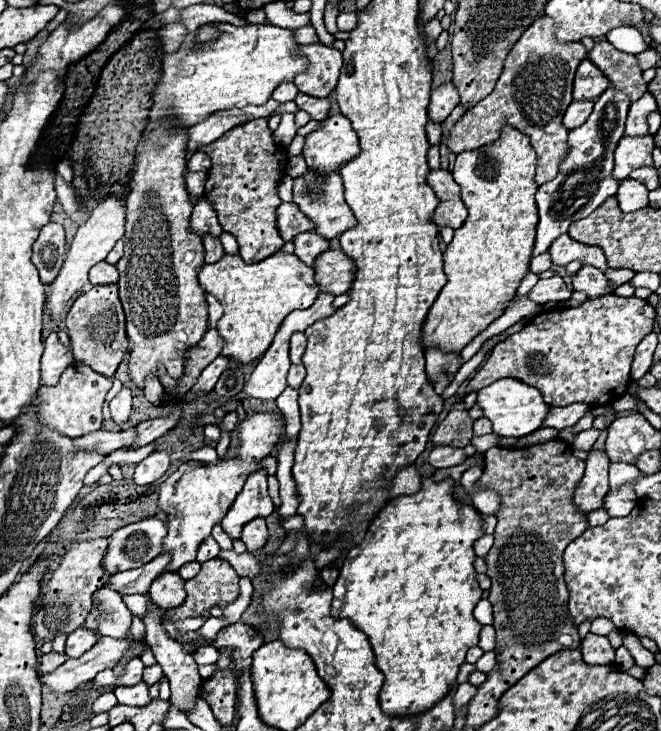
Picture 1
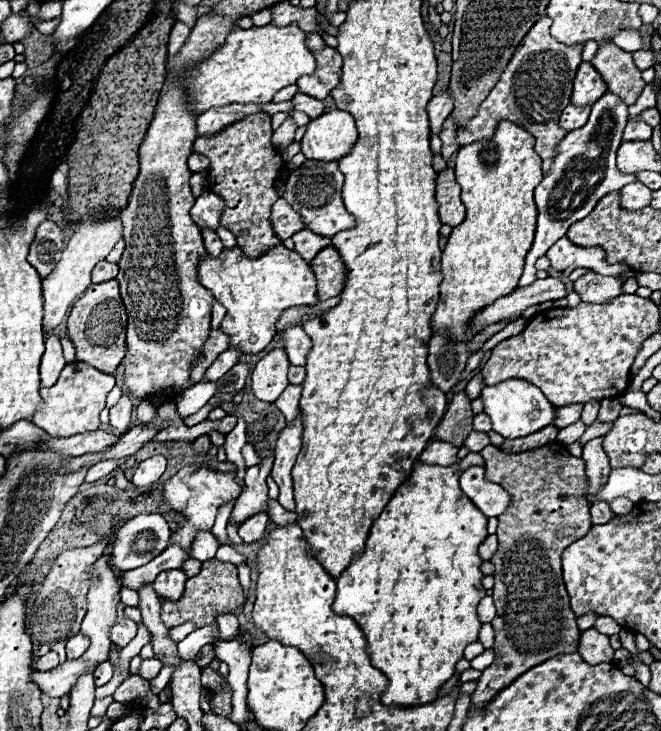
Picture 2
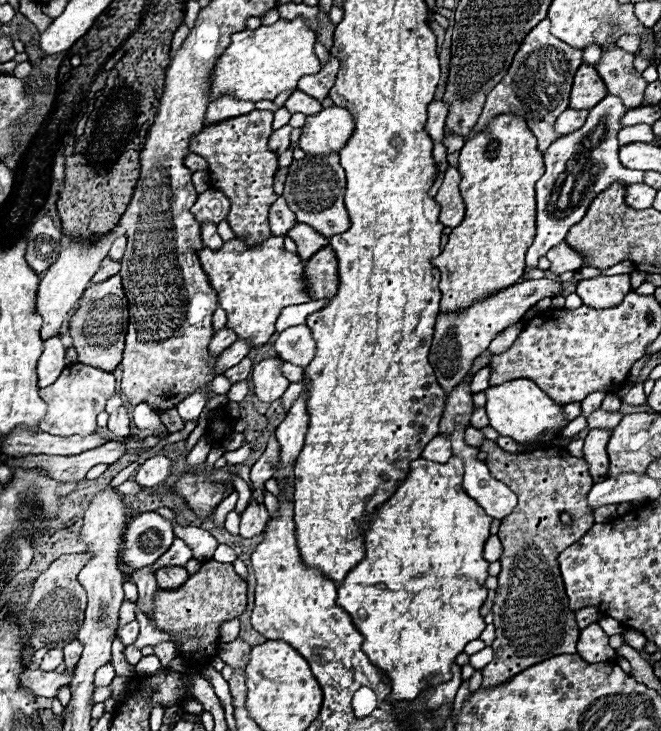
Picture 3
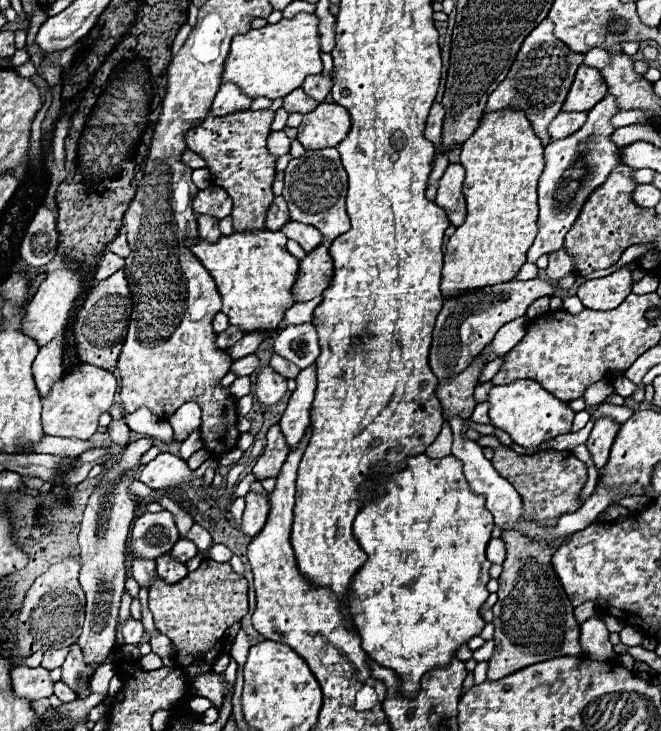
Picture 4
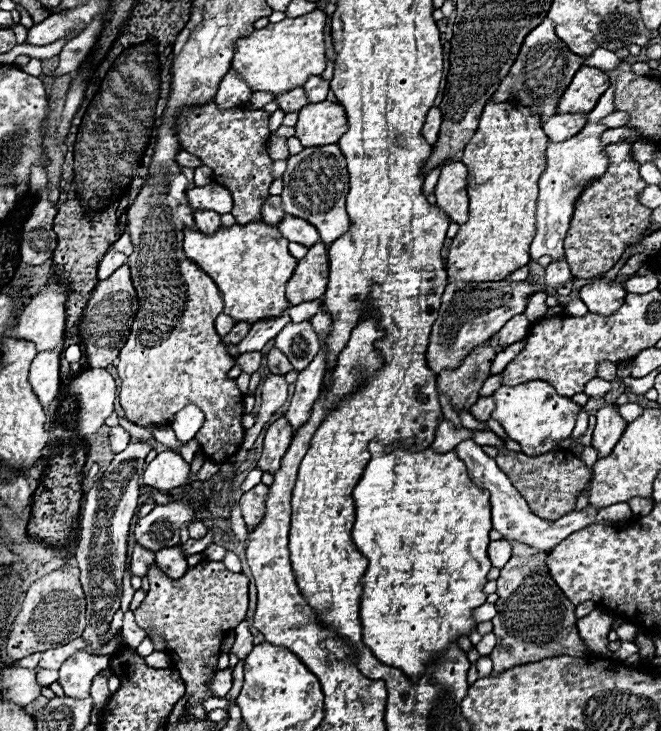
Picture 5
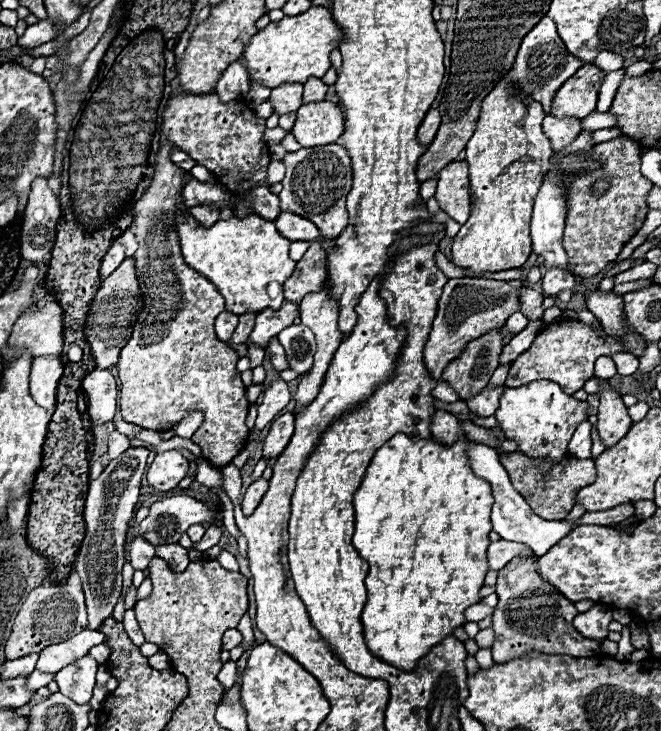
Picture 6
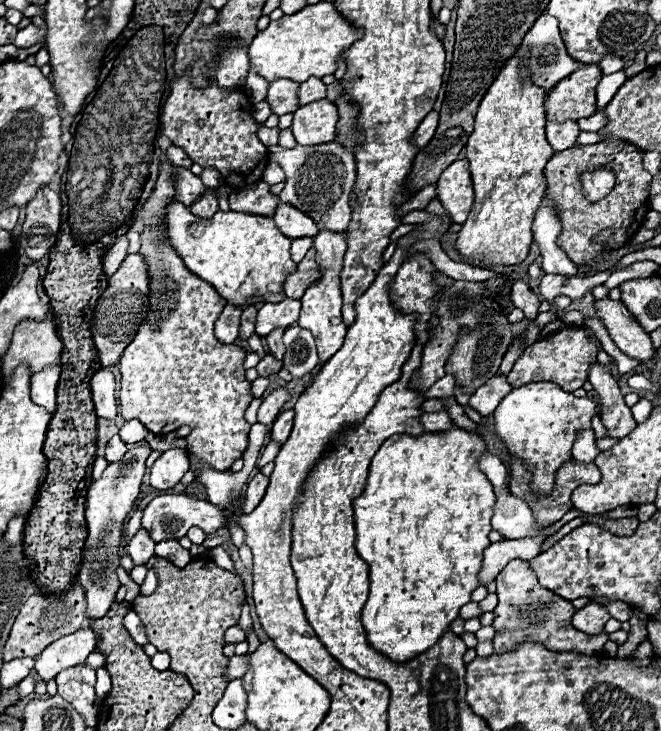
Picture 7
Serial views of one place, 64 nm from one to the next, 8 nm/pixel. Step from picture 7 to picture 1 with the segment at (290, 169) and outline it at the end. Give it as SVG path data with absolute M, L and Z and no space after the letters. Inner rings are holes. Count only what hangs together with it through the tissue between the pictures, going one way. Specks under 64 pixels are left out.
M306 170L302 176L294 178L294 186L292 186L292 202L300 208L300 212L304 216L308 216L314 224L316 224L316 234L332 240L336 238L340 232L350 230L356 226L356 218L352 216L352 210L348 208L348 204L344 202L342 196L342 178L336 170L328 172L328 174L318 174L314 170Z

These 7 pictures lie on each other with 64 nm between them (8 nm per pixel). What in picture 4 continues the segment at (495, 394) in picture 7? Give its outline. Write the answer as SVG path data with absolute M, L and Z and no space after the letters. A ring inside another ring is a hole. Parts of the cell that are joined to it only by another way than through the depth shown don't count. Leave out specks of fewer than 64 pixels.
M478 402L470 418L472 418L474 422L478 422L478 424L490 424L490 418L488 418L488 410L490 410L488 402Z

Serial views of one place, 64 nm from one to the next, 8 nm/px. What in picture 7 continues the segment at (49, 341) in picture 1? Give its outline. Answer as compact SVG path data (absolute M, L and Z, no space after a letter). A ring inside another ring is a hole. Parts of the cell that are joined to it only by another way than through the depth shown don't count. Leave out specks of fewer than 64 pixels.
M46 368L44 372L32 374L30 388L32 388L32 402L46 408L50 414L56 410L56 386L60 378L60 368Z

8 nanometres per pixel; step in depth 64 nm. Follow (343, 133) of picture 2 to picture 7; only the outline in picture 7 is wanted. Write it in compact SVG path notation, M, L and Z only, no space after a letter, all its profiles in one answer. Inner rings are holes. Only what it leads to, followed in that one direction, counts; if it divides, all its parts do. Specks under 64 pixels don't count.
M318 100L306 106L300 106L294 112L294 122L290 130L296 136L298 144L326 144L336 136L338 108L330 100Z

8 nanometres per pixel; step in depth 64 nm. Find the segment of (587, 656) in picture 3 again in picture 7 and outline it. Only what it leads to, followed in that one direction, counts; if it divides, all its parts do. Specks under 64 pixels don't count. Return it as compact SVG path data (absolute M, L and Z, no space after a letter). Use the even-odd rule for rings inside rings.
M590 602L586 604L584 608L576 610L574 616L572 616L572 626L582 630L582 632L588 632L588 634L594 634L594 632L602 632L604 630L604 624L608 622L608 612L604 606L596 604L596 602Z

